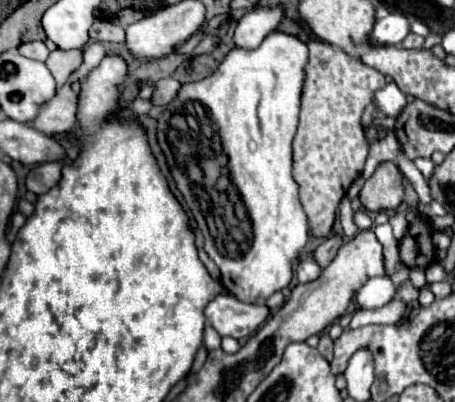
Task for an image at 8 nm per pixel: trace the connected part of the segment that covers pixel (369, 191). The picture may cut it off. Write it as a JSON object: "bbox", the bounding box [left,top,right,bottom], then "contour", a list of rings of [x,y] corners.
{"bbox":[361,163,403,211],"contour":[[[383,163],[365,181],[361,189],[361,203],[367,211],[397,209],[403,201],[403,177],[393,163]]]}

